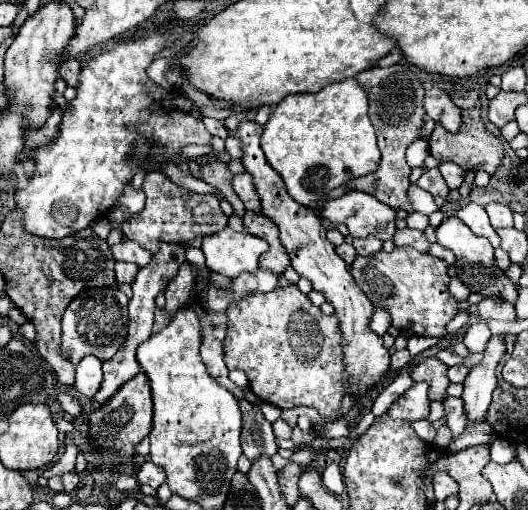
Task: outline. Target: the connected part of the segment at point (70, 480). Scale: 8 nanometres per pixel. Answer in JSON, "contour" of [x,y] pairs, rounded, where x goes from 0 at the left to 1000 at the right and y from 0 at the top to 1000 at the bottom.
{"contour":[[[127,925],[127,929],[119,929],[119,933],[116,933],[116,945],[119,945],[119,953],[123,953],[123,965],[127,965],[127,969],[142,965],[142,961],[146,961],[146,953],[153,949],[150,929],[142,929],[142,925]]]}

